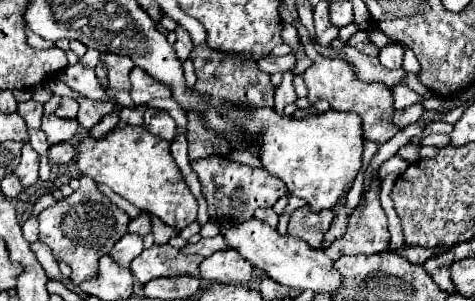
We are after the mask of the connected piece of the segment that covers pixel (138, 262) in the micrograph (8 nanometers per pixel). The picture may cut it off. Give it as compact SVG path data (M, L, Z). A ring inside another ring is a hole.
M152 245L144 249L140 257L130 263L134 277L144 285L156 277L176 277L182 273L190 273L198 277L198 265L204 257L200 255L182 255L172 245Z

